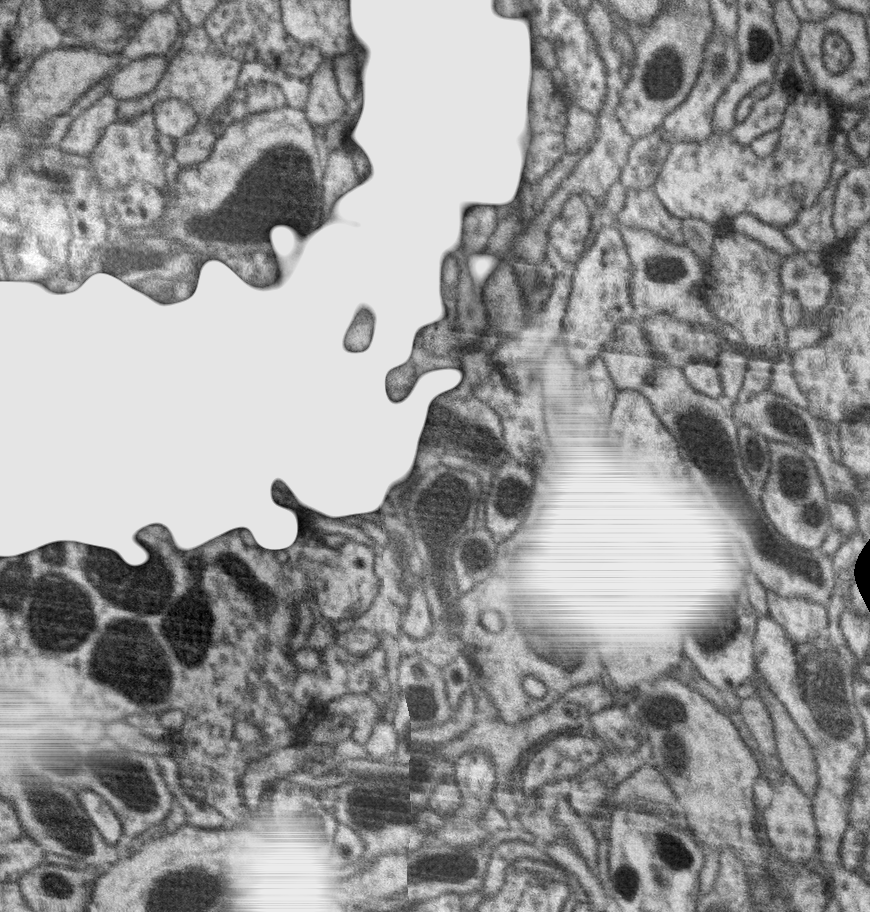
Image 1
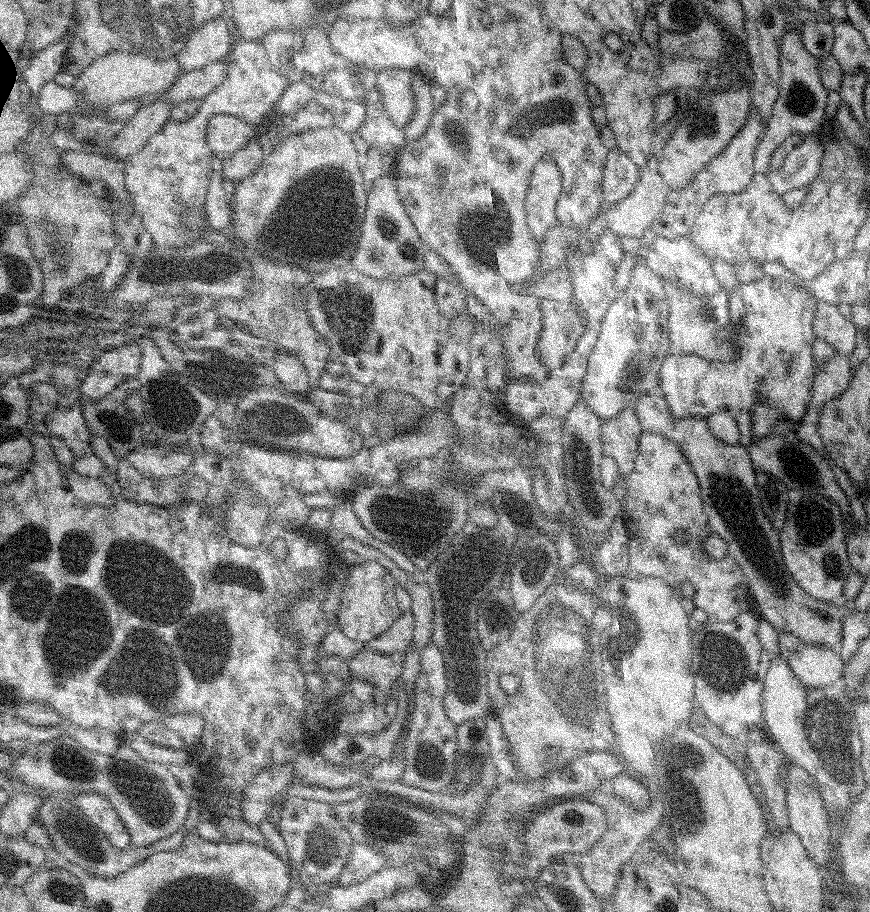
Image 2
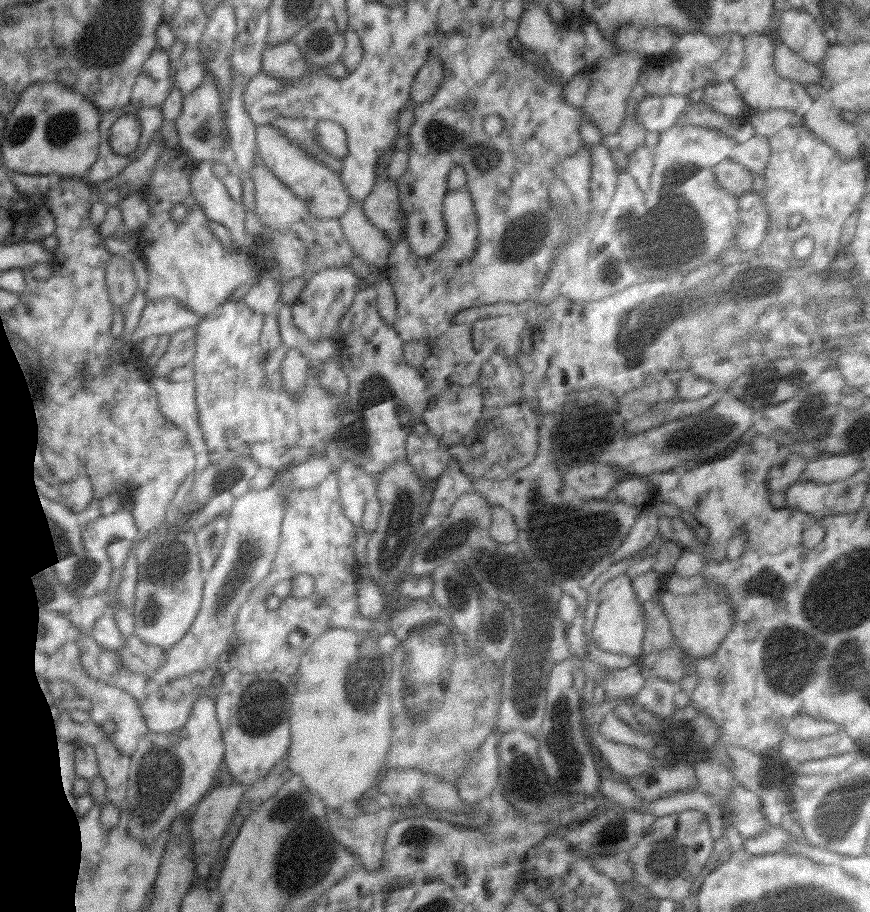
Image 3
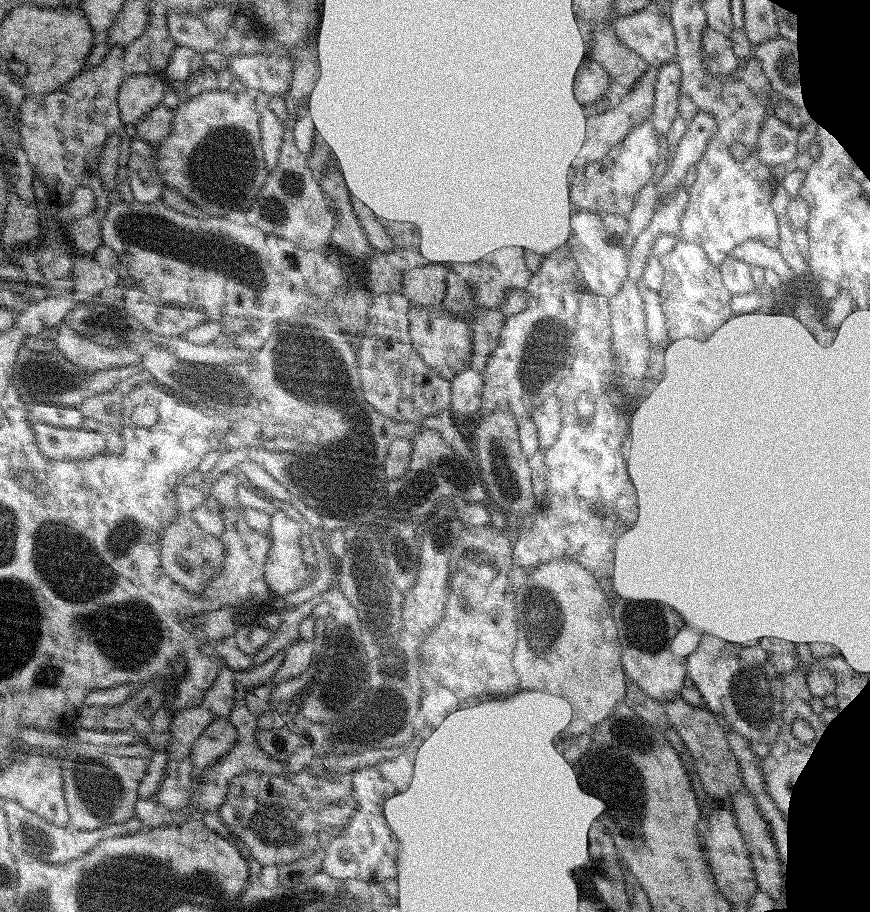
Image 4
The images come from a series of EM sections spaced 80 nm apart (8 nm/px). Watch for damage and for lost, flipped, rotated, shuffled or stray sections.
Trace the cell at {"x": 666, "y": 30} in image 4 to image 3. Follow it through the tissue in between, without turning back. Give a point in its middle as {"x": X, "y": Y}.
{"x": 458, "y": 251}

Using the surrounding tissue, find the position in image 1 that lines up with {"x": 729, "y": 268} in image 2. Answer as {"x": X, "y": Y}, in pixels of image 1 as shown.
{"x": 697, "y": 221}

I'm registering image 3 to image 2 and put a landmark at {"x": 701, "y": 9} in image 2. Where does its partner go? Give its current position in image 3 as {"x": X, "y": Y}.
{"x": 303, "y": 37}

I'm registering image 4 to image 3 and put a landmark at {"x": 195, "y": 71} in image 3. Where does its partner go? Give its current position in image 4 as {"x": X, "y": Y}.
{"x": 713, "y": 8}

